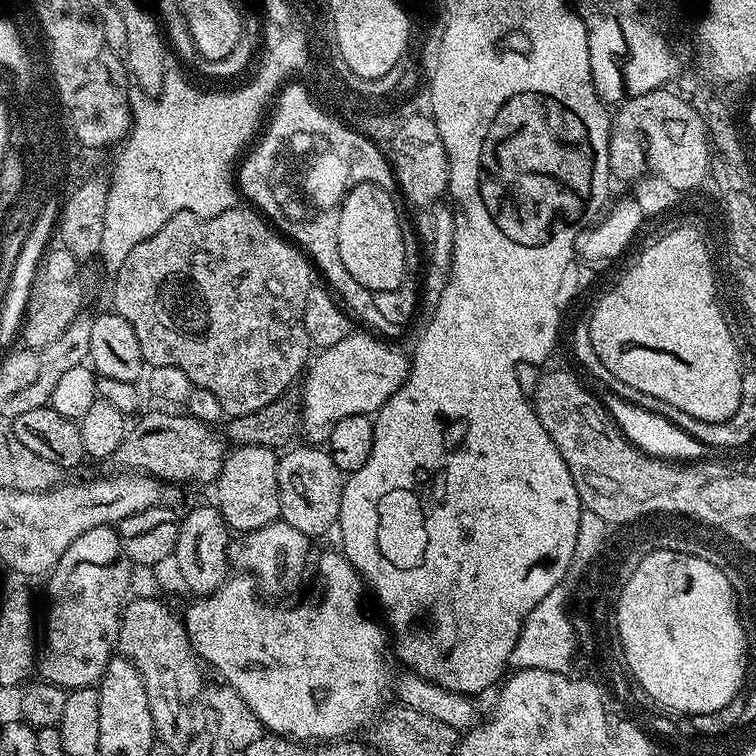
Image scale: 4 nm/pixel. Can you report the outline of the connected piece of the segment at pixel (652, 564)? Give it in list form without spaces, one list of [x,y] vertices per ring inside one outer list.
[[[652,556],[645,560],[644,564],[640,564],[641,572],[632,575],[632,585],[624,591],[620,615],[624,632],[624,649],[630,654],[635,677],[655,703],[668,706],[671,711],[701,716],[707,712],[722,710],[722,706],[737,699],[746,683],[746,675],[738,668],[740,665],[738,625],[736,620],[728,620],[728,596],[726,592],[720,590],[720,572],[704,572],[704,564],[680,564],[680,556]]]

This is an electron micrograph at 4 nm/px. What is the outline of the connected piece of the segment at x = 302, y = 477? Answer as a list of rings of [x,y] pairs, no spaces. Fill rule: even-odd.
[[[292,446],[287,449],[278,459],[278,502],[280,503],[280,519],[290,526],[294,527],[295,530],[300,530],[302,534],[309,538],[316,538],[316,536],[324,536],[328,531],[337,527],[340,519],[340,507],[342,506],[342,490],[344,489],[344,482],[346,479],[345,473],[338,470],[338,466],[334,466],[334,458],[330,458],[330,454],[323,447],[320,446],[308,446],[312,448],[296,448]]]

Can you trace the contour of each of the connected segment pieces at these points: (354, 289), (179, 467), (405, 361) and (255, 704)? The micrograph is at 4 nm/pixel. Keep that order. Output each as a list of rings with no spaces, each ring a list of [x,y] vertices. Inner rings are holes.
[[[292,82],[287,85],[275,97],[274,111],[271,113],[258,143],[243,157],[238,168],[238,188],[253,200],[251,203],[289,241],[295,242],[306,253],[309,261],[314,265],[315,271],[324,275],[323,283],[334,293],[337,301],[353,317],[356,316],[364,324],[369,324],[373,333],[381,337],[400,336],[402,329],[394,326],[394,322],[389,322],[380,311],[376,309],[374,303],[374,292],[371,292],[350,270],[346,270],[342,262],[342,254],[338,254],[338,218],[340,217],[340,207],[347,198],[348,192],[354,190],[356,184],[377,184],[382,186],[387,192],[395,193],[398,185],[396,182],[396,172],[393,170],[389,157],[375,144],[375,139],[369,138],[361,132],[347,126],[343,120],[332,115],[325,110],[316,100],[313,94],[300,82]]]
[[[170,410],[174,412],[148,412],[145,411],[143,415],[139,417],[141,418],[137,424],[133,423],[131,427],[128,429],[128,433],[124,435],[124,441],[122,442],[122,446],[118,446],[118,450],[114,455],[112,455],[111,463],[113,465],[117,464],[117,469],[127,470],[130,472],[143,472],[146,476],[153,476],[155,480],[159,480],[161,482],[167,482],[169,485],[172,484],[208,484],[211,485],[213,481],[215,481],[216,477],[219,476],[220,471],[222,470],[222,466],[224,465],[224,458],[226,455],[226,444],[222,439],[221,433],[217,431],[215,427],[211,424],[203,424],[198,418],[194,418],[193,416],[187,414],[181,414],[179,416],[179,411]]]
[[[349,334],[342,338],[342,342],[323,349],[320,357],[307,365],[302,387],[302,432],[312,439],[309,441],[327,441],[330,430],[334,430],[342,418],[379,412],[380,407],[403,386],[410,367],[409,357],[387,348],[383,339],[367,335]]]
[[[339,551],[321,554],[320,604],[275,608],[259,600],[256,592],[258,585],[251,575],[232,574],[209,596],[191,601],[182,619],[197,657],[207,667],[217,668],[265,728],[280,736],[297,742],[340,742],[363,724],[371,725],[385,707],[384,695],[390,692],[390,636],[377,617],[376,621],[364,613],[366,585],[356,567]]]

